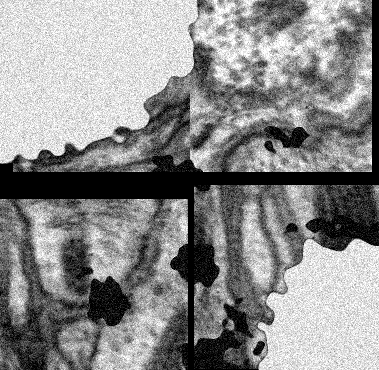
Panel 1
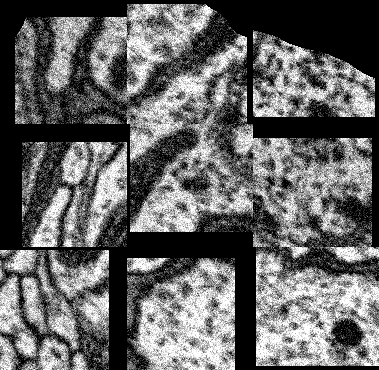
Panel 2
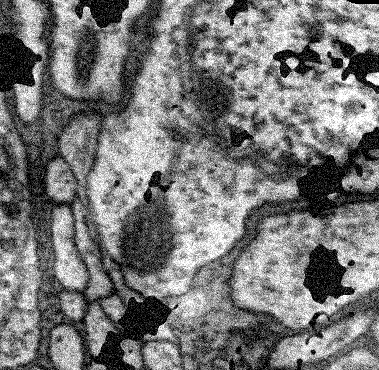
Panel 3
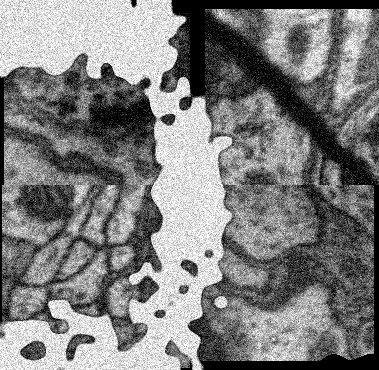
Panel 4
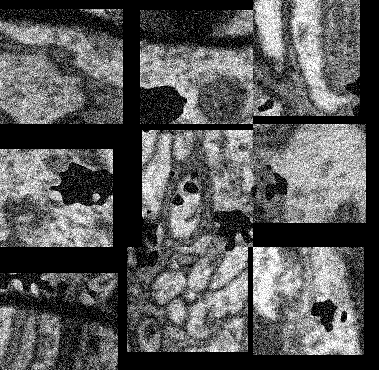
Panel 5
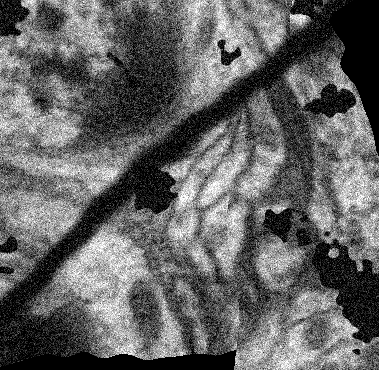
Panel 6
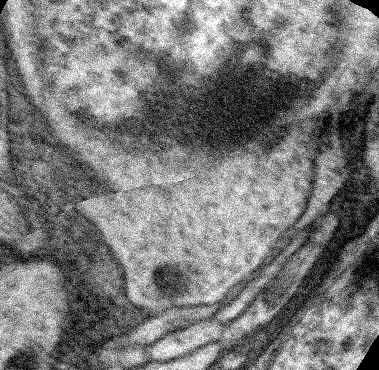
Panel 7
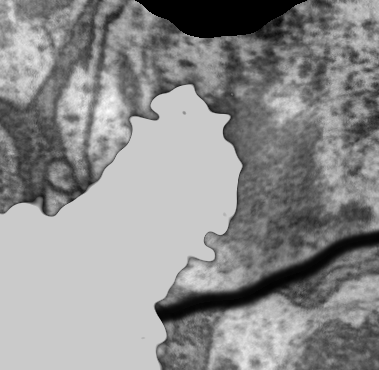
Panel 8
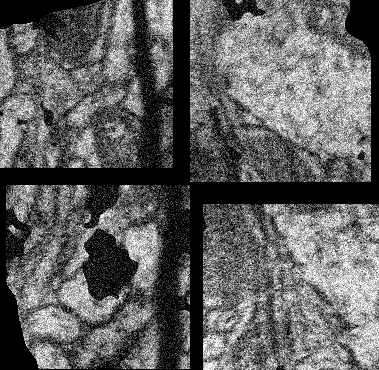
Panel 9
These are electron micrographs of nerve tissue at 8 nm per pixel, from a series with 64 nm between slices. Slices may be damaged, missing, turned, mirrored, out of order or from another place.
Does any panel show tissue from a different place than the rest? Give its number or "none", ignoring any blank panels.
9

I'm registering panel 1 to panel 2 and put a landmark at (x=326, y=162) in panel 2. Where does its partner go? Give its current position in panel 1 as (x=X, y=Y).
(x=290, y=23)

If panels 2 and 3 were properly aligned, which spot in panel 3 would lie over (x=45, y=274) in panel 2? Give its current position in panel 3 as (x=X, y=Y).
(x=123, y=296)

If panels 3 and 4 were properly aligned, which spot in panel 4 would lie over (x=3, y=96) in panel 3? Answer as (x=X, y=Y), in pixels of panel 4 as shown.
(x=367, y=96)

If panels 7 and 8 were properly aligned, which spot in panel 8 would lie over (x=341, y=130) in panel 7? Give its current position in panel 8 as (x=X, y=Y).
(x=84, y=64)

